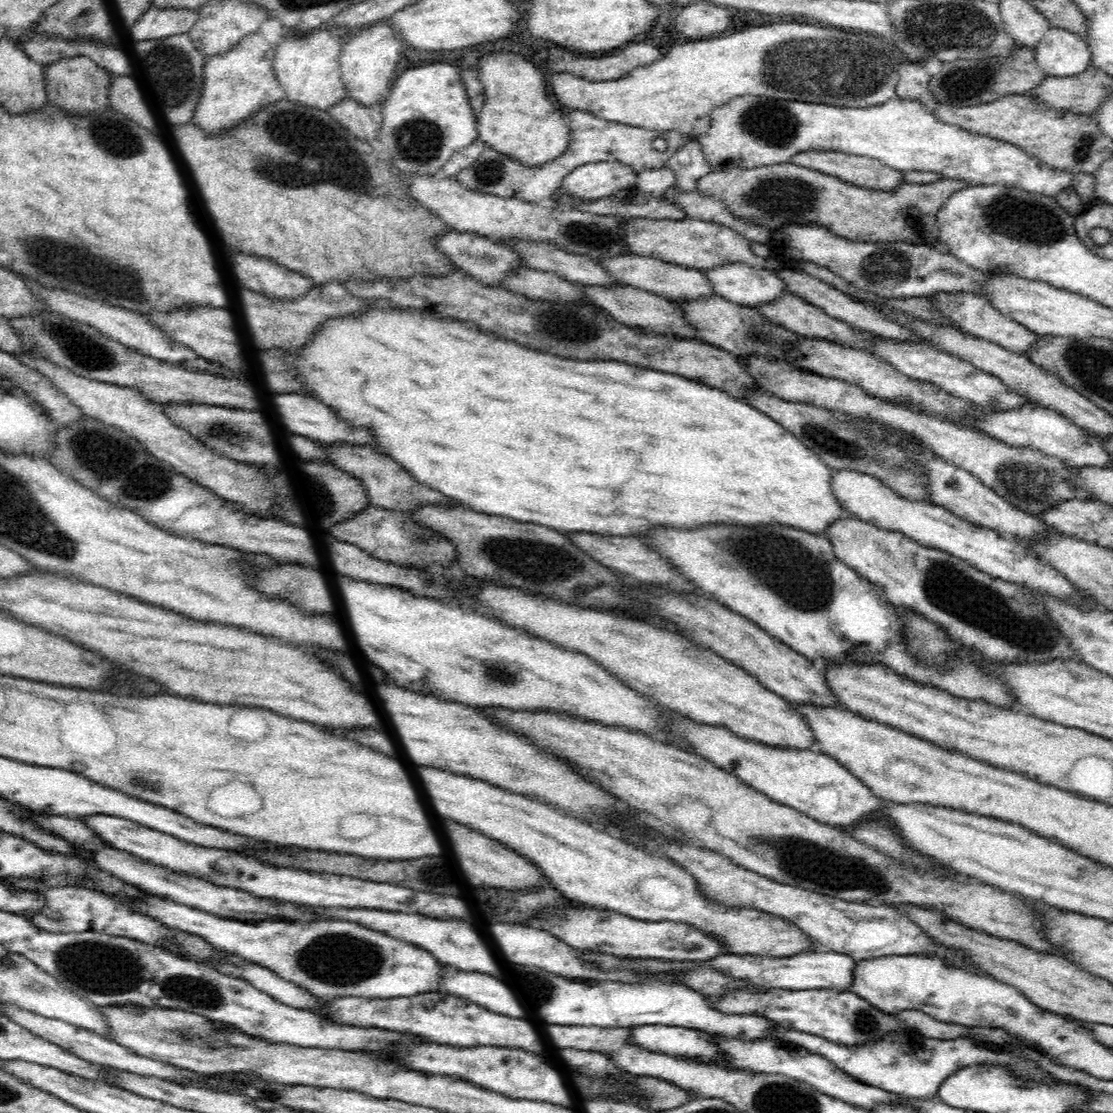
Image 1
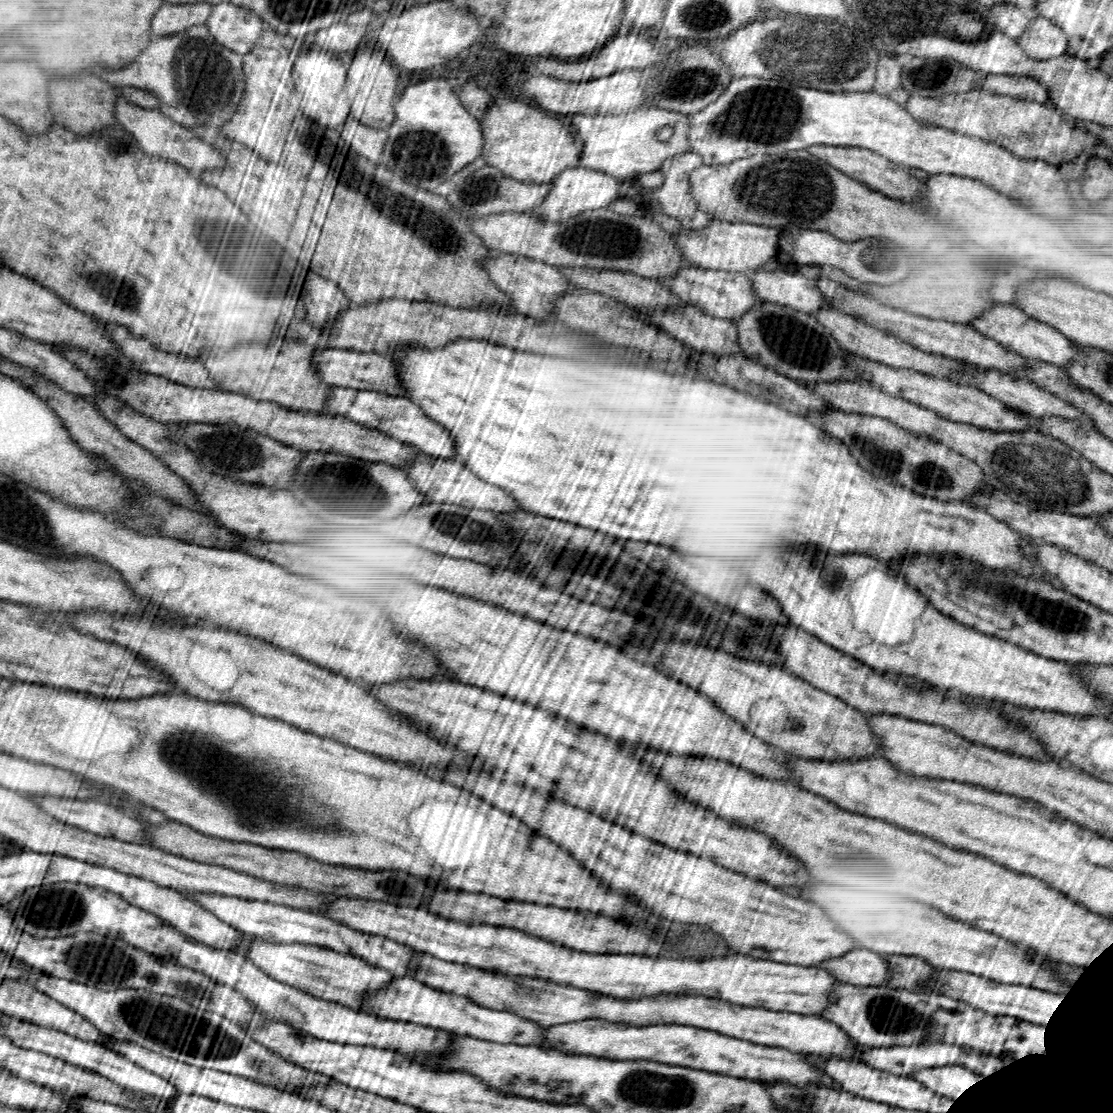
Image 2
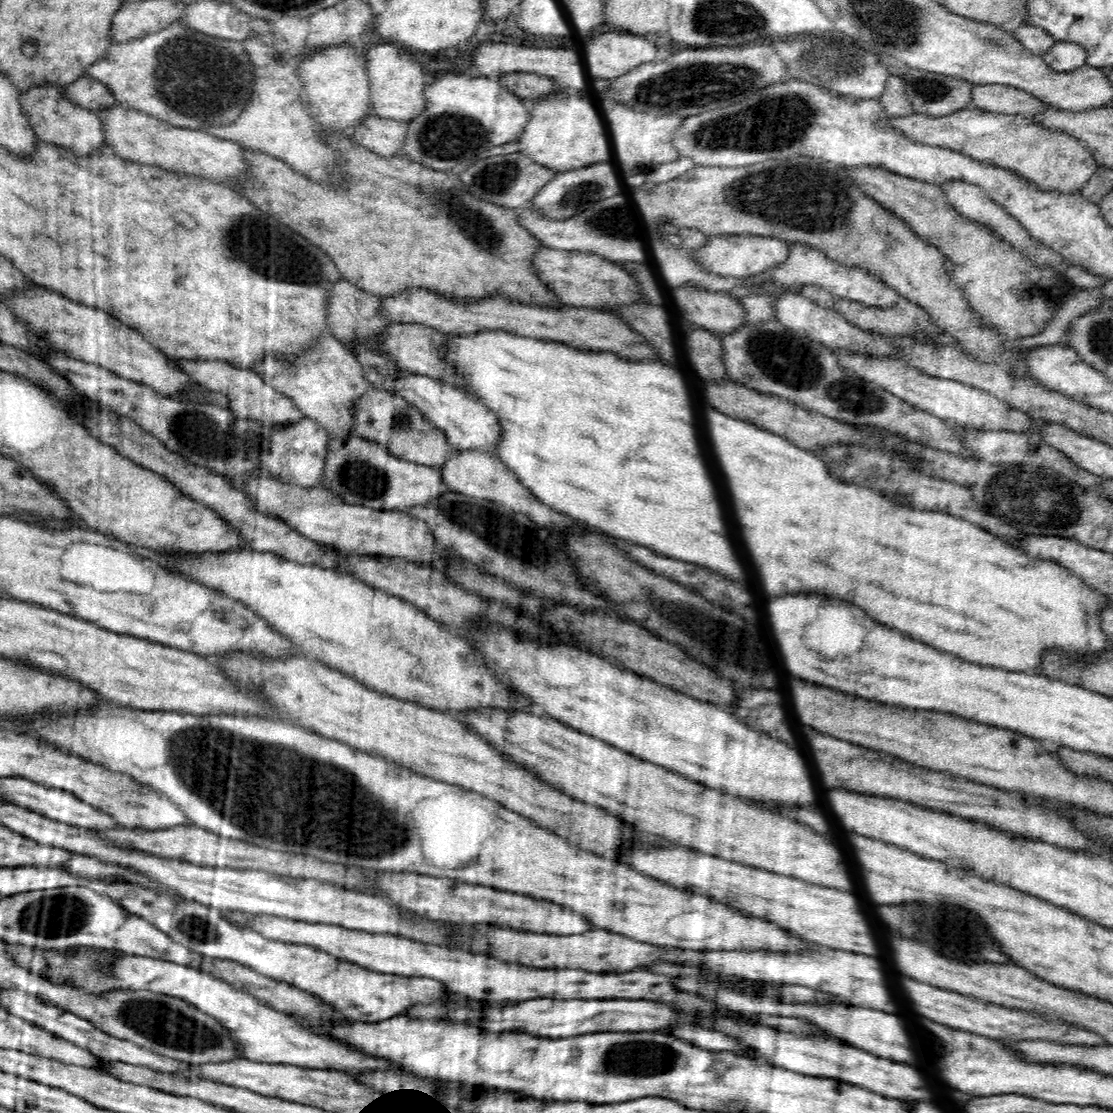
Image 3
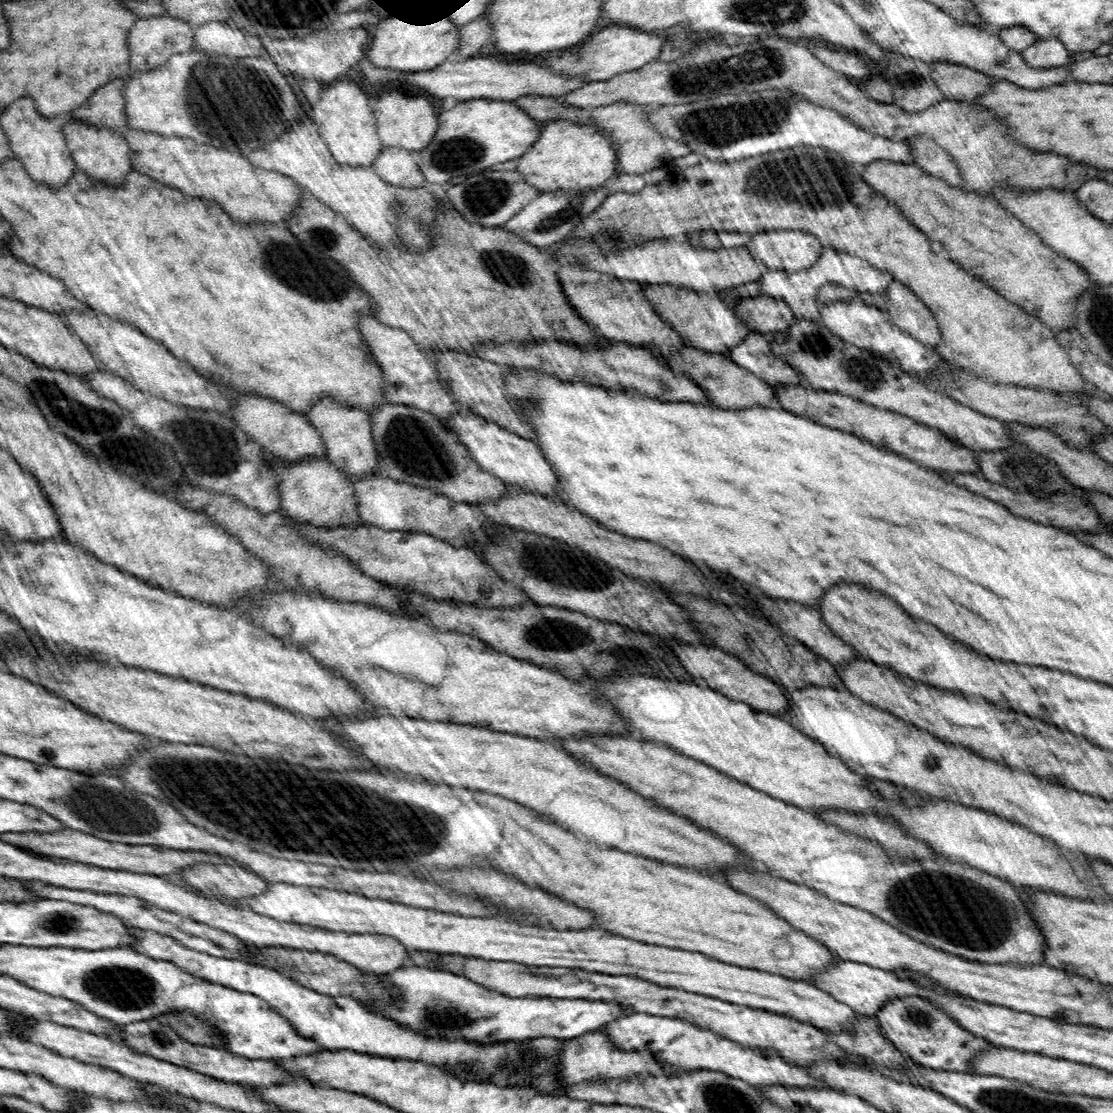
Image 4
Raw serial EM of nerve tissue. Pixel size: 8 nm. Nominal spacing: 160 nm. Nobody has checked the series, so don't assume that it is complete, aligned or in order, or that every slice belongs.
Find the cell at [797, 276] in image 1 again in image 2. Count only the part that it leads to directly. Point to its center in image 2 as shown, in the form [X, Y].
[962, 343]

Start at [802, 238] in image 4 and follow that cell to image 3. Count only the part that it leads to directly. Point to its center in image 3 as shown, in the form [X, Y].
[724, 255]

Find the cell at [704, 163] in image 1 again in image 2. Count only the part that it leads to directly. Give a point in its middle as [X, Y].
[674, 197]

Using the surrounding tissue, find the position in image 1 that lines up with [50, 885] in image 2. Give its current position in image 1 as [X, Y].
[52, 892]

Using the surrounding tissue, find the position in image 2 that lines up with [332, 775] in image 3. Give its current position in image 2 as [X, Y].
[319, 768]

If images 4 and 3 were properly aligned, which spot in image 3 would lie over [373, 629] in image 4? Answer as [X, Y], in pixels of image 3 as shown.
[375, 608]

